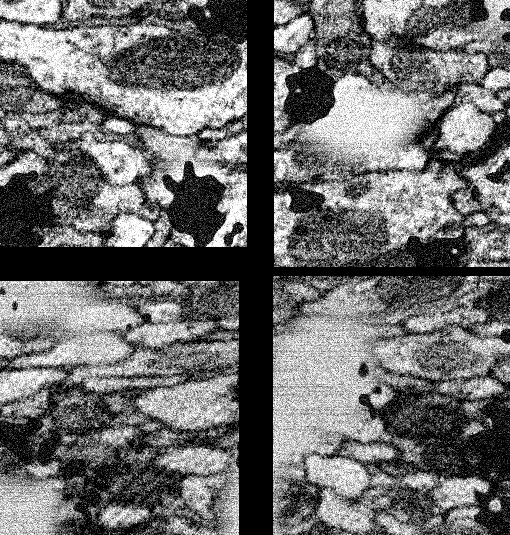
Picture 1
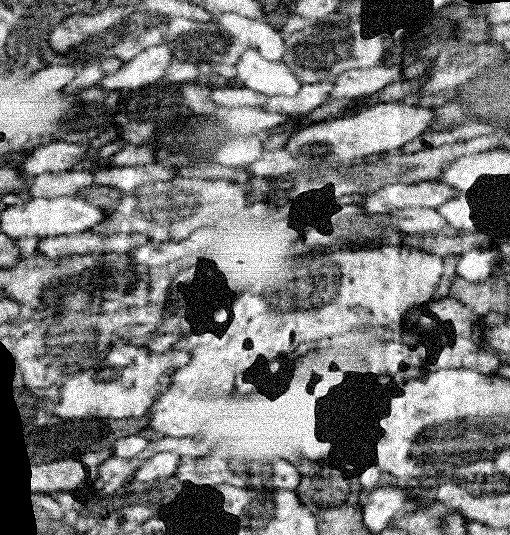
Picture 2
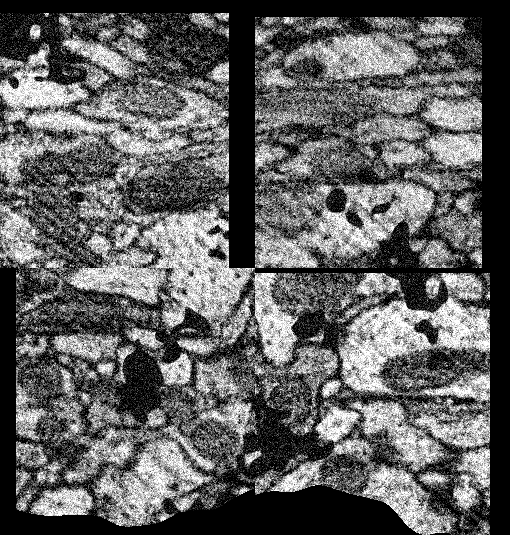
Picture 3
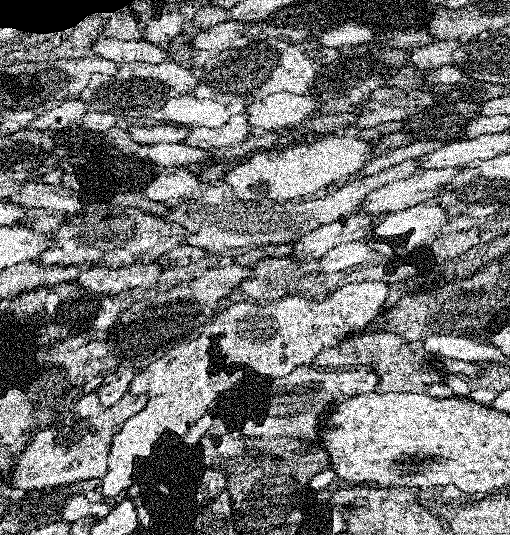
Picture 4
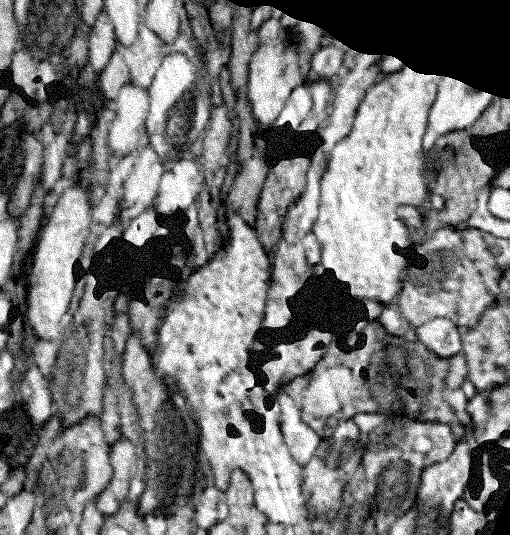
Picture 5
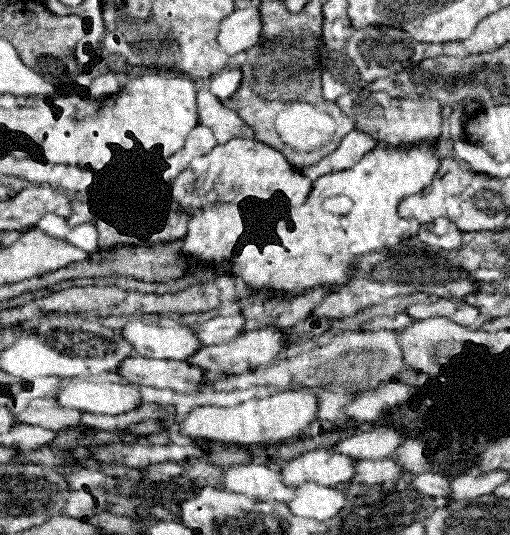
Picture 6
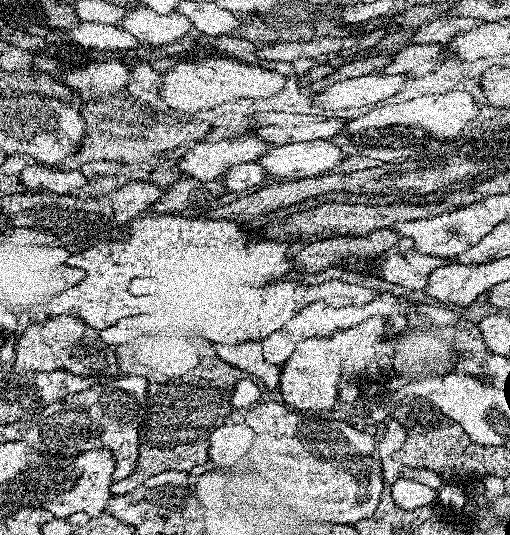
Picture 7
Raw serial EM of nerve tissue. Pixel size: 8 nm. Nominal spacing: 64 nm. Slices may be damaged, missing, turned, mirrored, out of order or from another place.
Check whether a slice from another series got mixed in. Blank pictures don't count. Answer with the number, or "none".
none

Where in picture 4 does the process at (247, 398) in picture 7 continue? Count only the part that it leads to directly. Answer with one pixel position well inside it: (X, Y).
(319, 482)

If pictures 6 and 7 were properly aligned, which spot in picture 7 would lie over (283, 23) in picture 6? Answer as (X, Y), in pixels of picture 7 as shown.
(188, 448)

